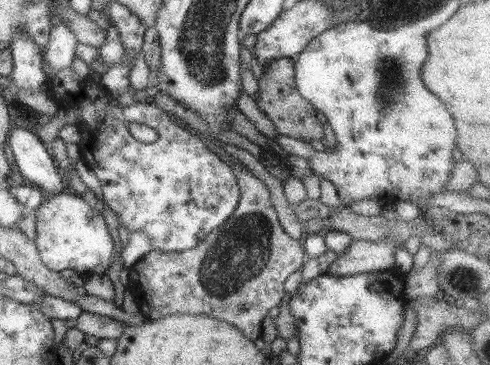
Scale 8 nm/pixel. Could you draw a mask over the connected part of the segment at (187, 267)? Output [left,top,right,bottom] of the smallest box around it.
[125,164,307,341]

